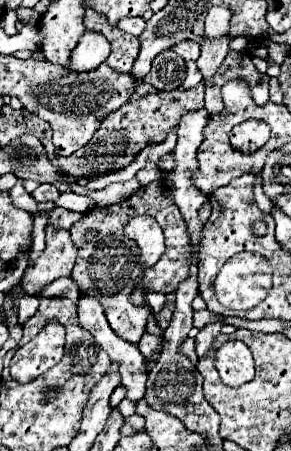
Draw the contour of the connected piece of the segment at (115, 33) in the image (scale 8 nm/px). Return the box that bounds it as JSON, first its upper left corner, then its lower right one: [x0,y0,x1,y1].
[94,24,140,72]

